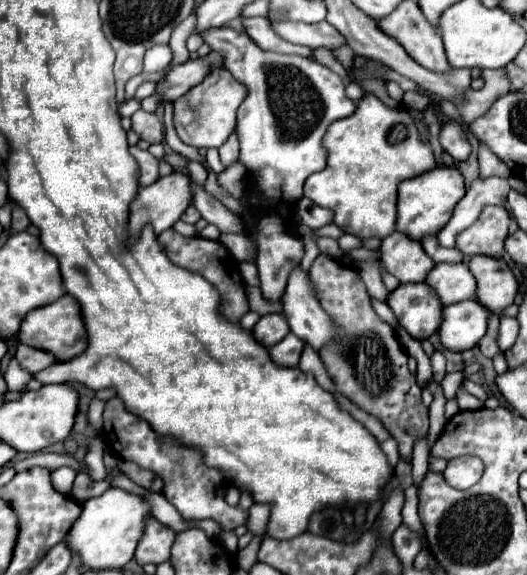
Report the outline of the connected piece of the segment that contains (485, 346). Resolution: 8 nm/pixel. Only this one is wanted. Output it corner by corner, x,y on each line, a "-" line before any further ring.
494,314
490,315
490,318
488,319
486,336
484,336
484,338
478,342
480,352
488,358
494,358
494,356
500,352
500,348
498,348
498,344
496,344
499,324
499,317
495,316

